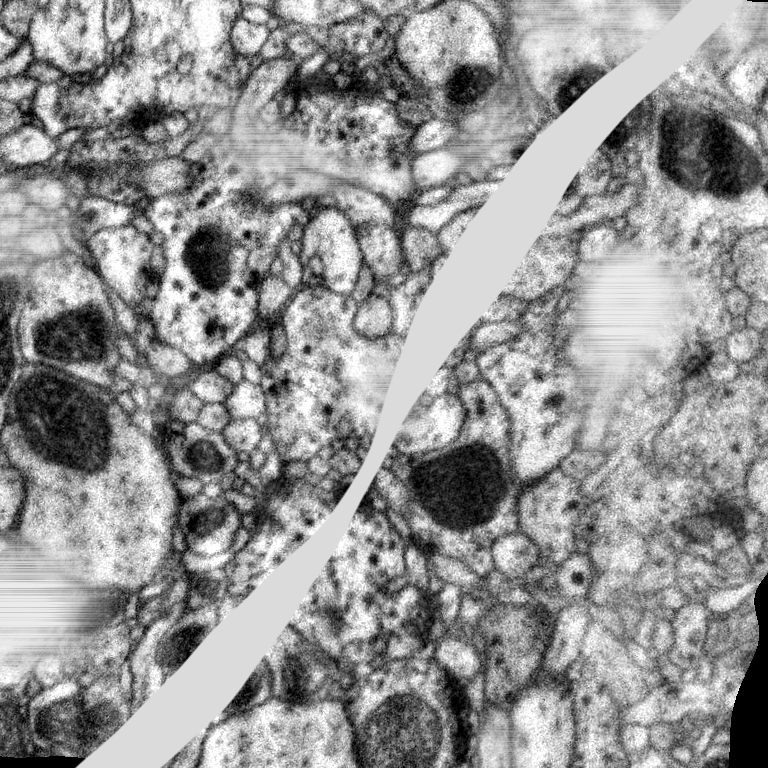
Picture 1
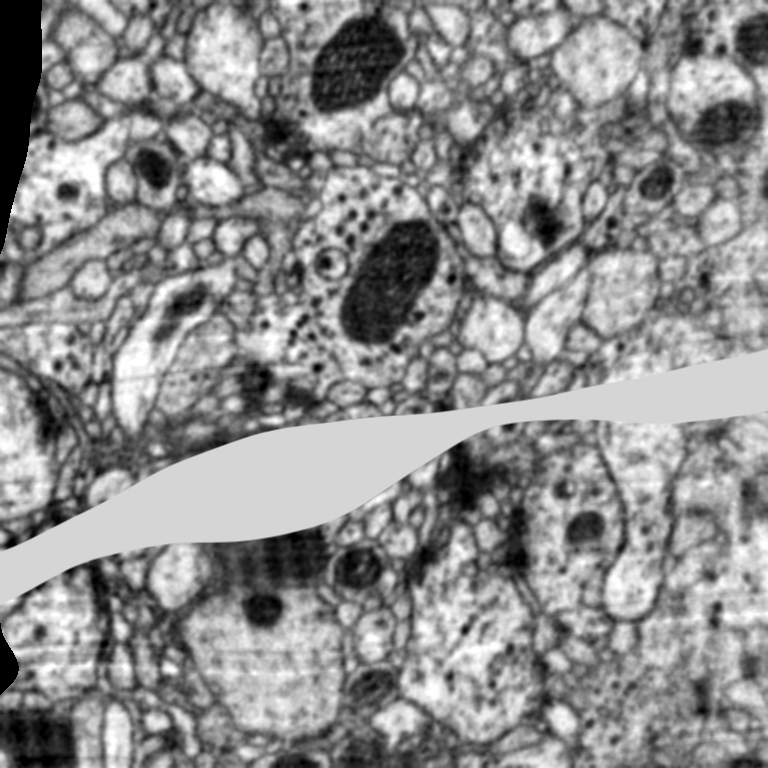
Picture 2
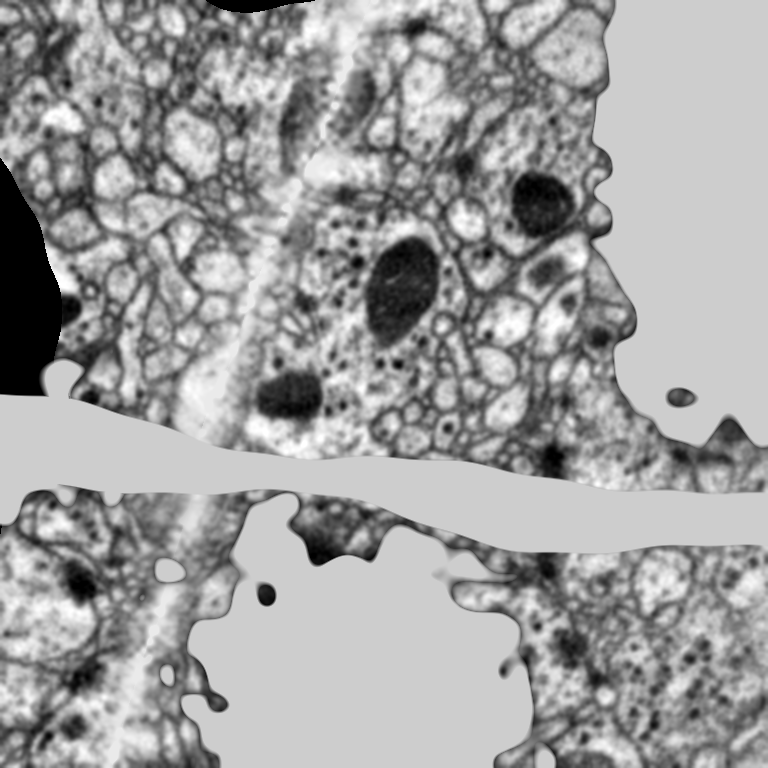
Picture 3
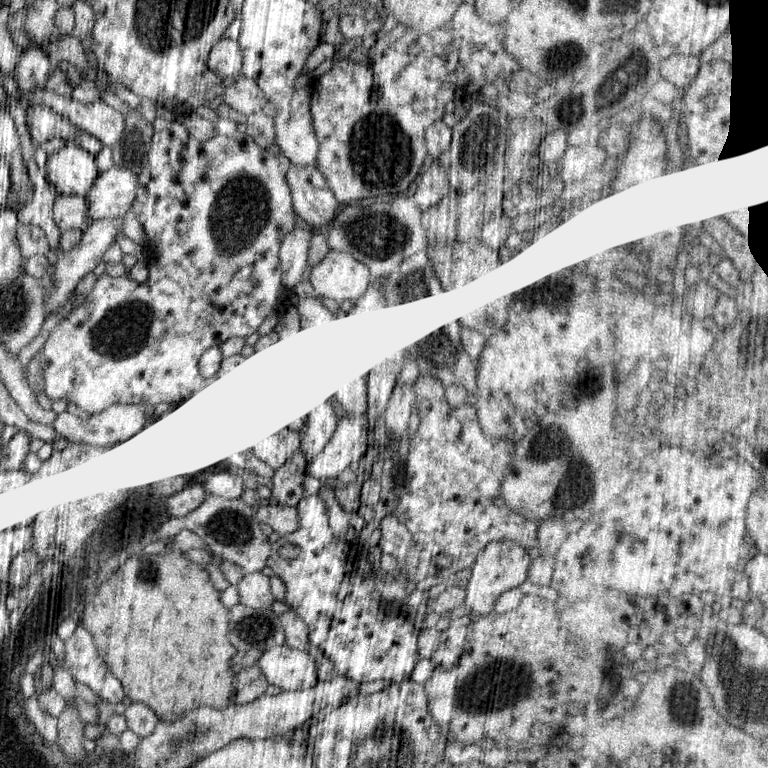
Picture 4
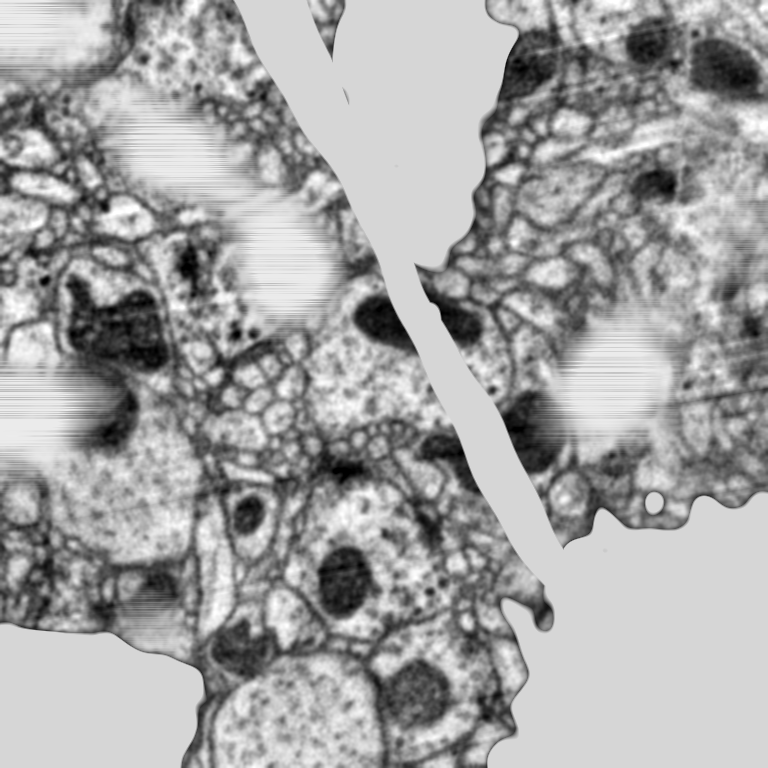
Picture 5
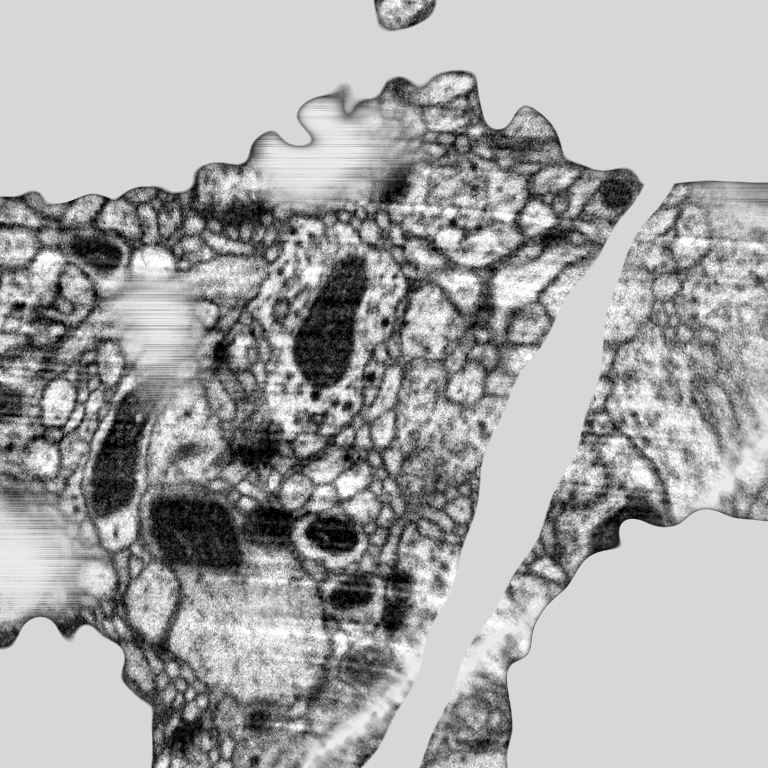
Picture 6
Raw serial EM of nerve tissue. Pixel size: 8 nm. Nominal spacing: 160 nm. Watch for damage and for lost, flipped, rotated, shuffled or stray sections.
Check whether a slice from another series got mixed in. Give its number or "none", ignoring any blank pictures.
none

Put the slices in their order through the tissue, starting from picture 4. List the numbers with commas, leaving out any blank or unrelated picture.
4, 3, 2, 6, 1, 5

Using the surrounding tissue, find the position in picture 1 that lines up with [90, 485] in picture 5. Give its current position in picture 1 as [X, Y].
[55, 490]

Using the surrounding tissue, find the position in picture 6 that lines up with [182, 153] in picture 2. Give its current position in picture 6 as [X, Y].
[133, 241]

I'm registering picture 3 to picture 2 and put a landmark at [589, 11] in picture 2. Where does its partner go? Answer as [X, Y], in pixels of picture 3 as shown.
[557, 8]

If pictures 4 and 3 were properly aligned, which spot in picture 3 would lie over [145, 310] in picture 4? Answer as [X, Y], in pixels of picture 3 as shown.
[317, 370]

